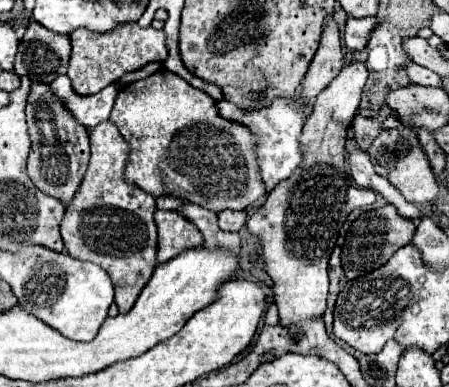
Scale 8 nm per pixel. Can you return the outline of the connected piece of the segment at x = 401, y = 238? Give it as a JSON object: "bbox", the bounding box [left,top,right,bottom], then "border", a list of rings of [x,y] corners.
{"bbox":[342,204,416,280],"border":[[[390,204],[358,216],[352,222],[352,226],[346,234],[346,242],[342,246],[342,266],[344,266],[344,272],[346,272],[348,280],[364,276],[364,274],[380,268],[382,264],[386,264],[390,260],[390,256],[394,254],[394,250],[406,246],[412,240],[414,230],[416,230],[414,222],[402,218],[396,212],[396,208],[390,206]]]}

